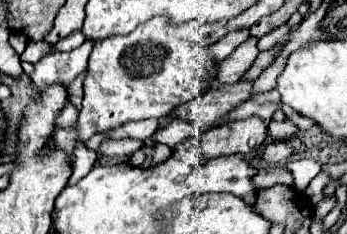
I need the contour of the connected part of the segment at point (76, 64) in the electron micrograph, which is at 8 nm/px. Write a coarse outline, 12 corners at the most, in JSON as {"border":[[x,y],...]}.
{"border":[[94,41],[40,59],[32,75],[38,93],[68,87],[84,73]]}

